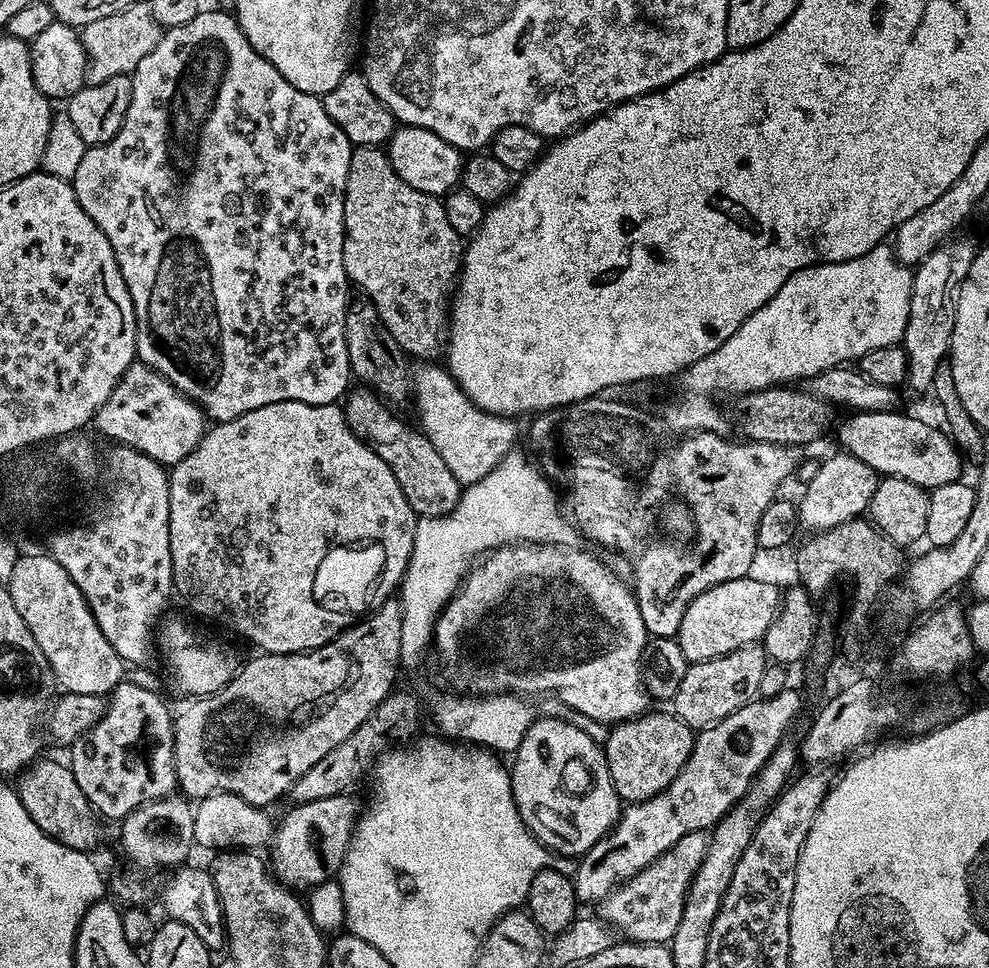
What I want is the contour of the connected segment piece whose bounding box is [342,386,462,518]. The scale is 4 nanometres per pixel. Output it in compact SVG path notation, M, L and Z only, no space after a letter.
M360 386L357 389L357 392L349 391L342 404L344 417L352 433L363 444L370 445L378 458L382 458L382 462L386 462L386 466L394 470L394 478L398 478L398 486L402 486L402 494L406 494L406 502L410 502L417 517L450 514L450 510L458 506L462 485L450 472L438 450L431 445L419 427L411 428L410 425L403 424L388 409L391 407L371 388Z

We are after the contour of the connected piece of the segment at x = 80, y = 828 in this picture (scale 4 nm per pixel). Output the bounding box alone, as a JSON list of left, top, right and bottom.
[14,758,101,853]

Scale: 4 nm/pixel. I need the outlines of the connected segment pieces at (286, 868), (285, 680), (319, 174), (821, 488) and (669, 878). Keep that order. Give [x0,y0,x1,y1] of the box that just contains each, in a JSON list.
[[270,795,358,890],[172,598,402,806],[70,10,354,422],[798,451,877,533],[599,831,708,945]]

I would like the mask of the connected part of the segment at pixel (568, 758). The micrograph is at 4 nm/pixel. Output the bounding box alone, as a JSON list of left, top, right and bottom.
[510,718,622,856]

